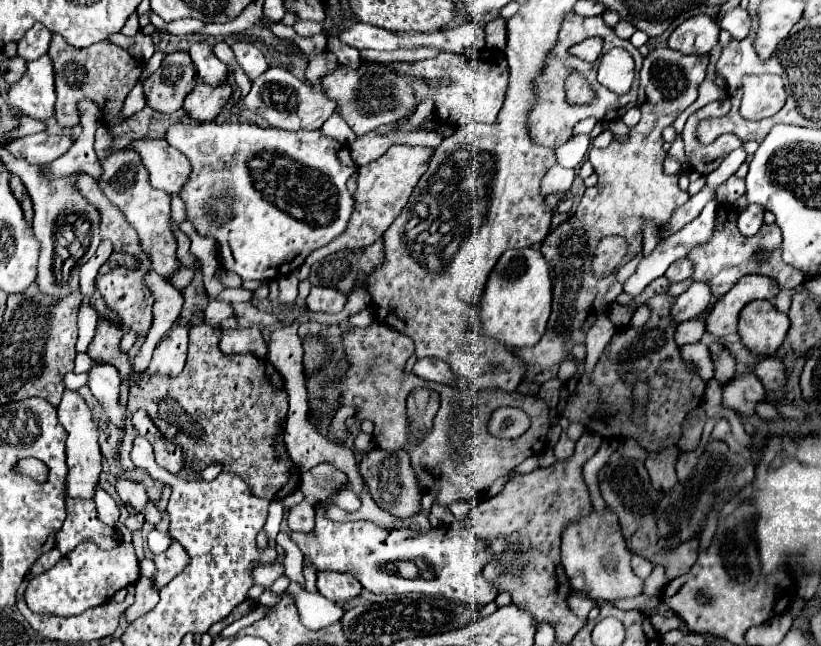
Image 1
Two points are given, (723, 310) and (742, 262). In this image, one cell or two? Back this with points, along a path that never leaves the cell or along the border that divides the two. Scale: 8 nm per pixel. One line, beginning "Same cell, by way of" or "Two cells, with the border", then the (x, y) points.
Two cells, with the border (718, 298), (728, 293), (741, 278), (751, 274), (771, 277), (780, 284), (781, 288)

